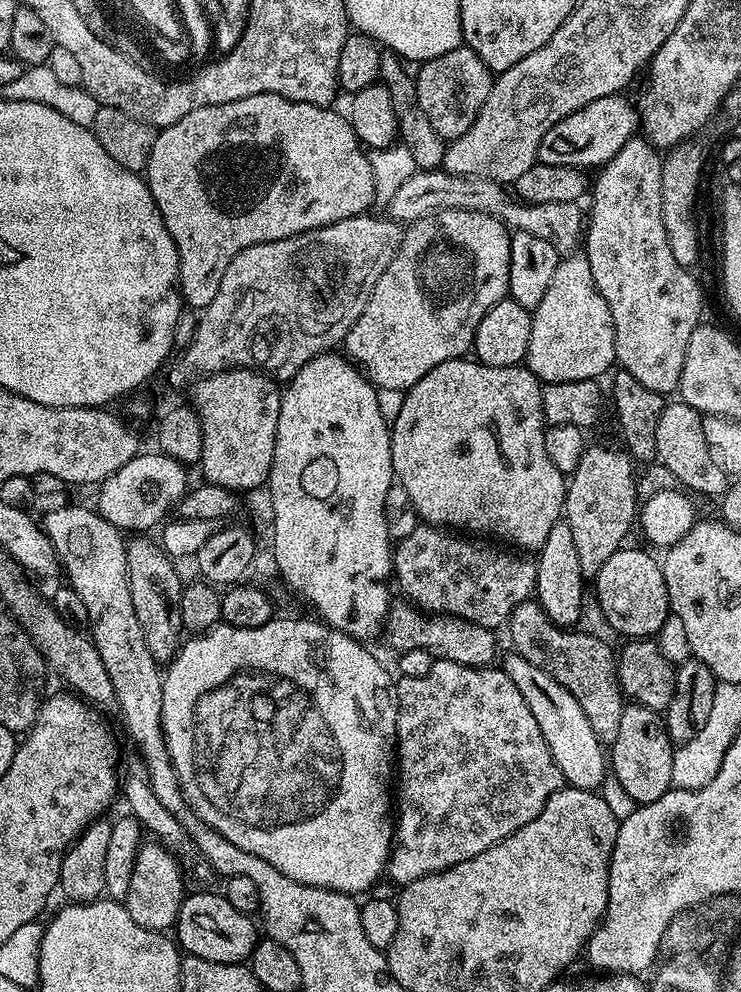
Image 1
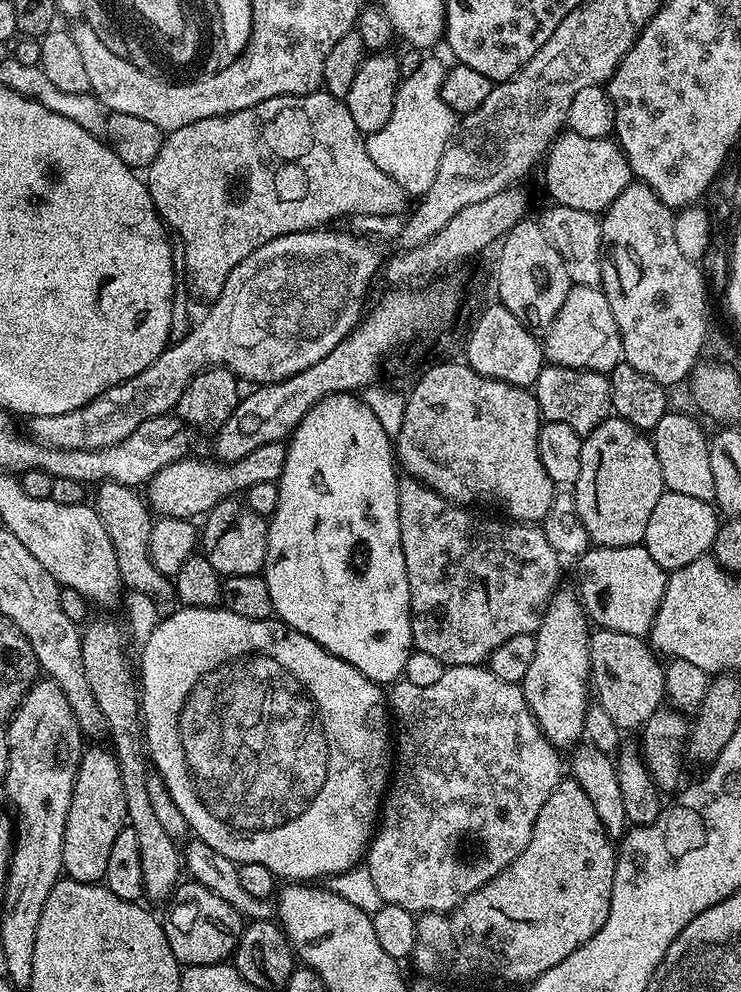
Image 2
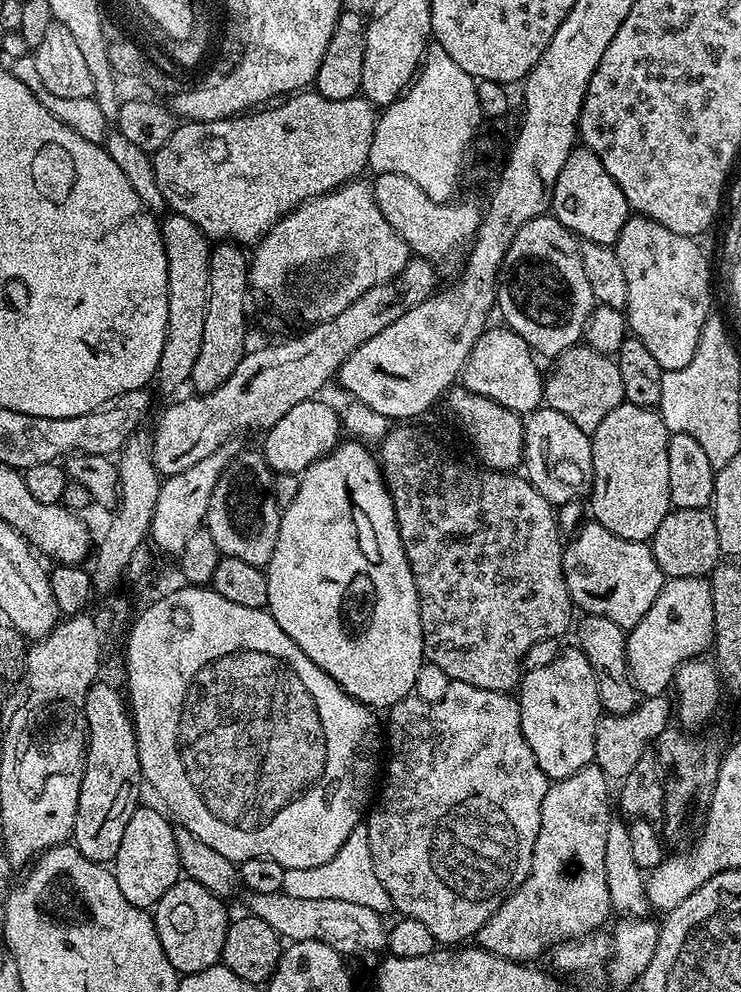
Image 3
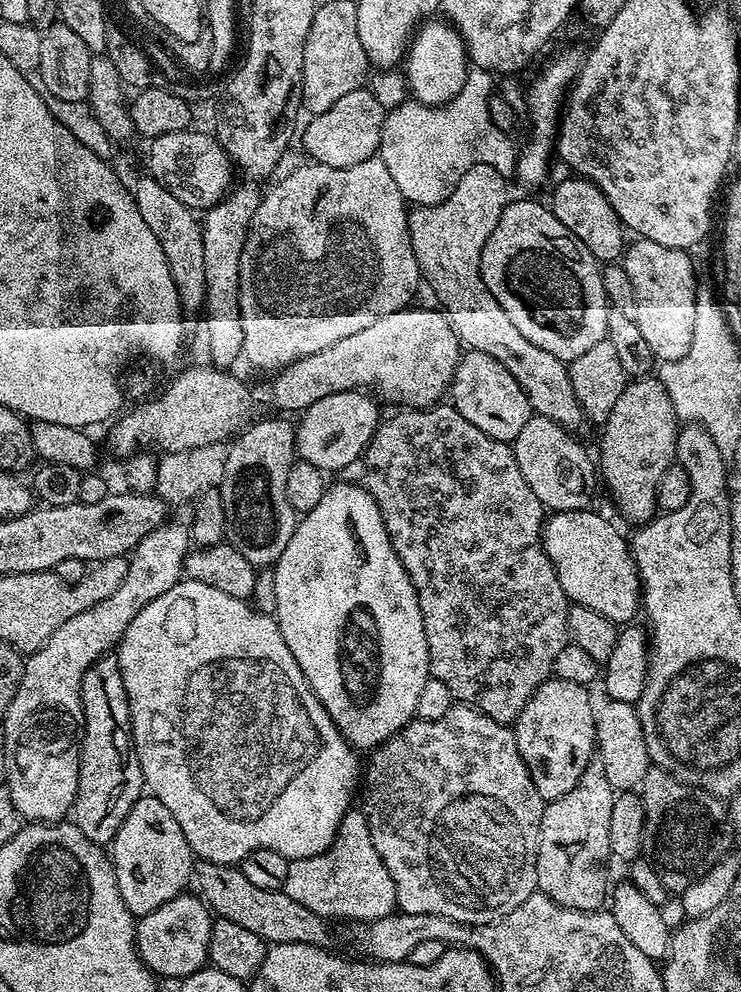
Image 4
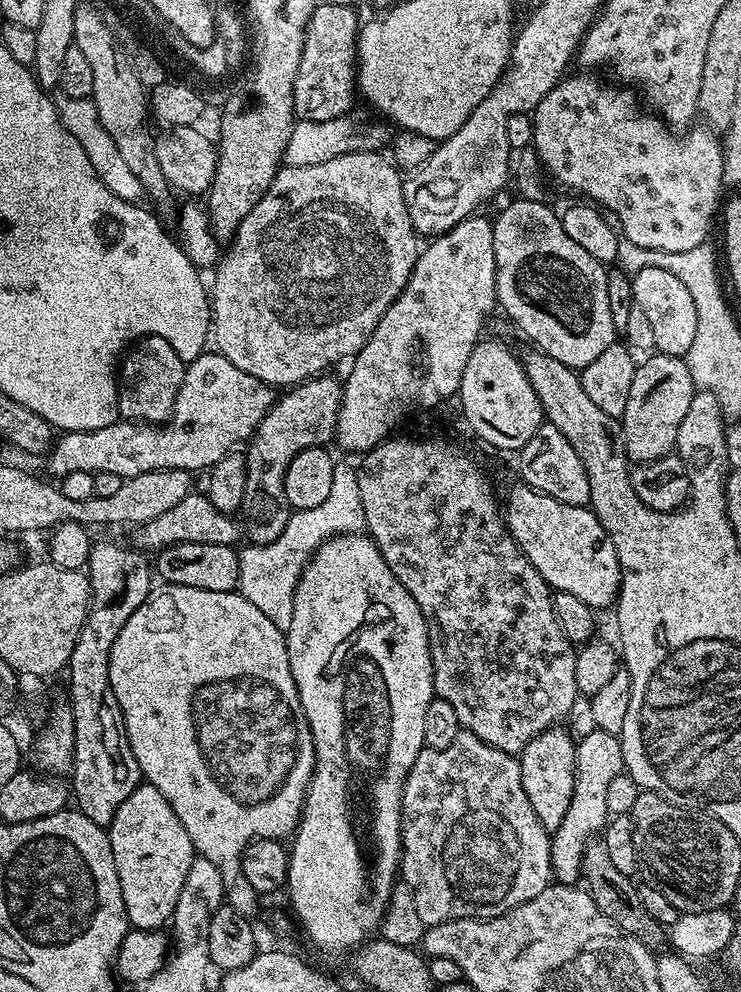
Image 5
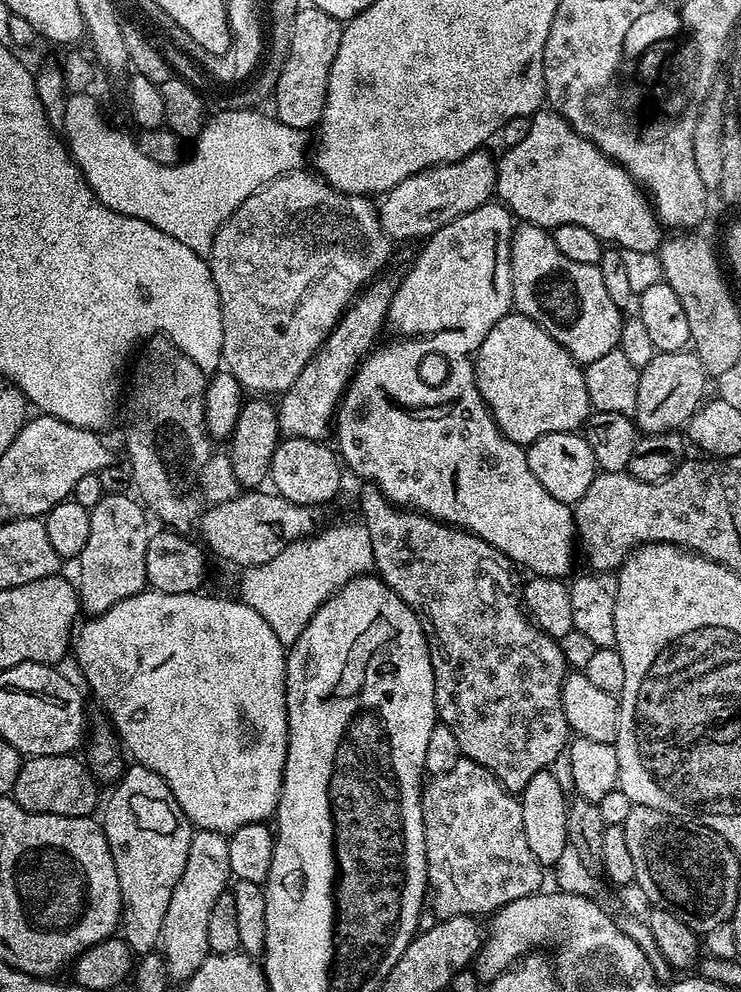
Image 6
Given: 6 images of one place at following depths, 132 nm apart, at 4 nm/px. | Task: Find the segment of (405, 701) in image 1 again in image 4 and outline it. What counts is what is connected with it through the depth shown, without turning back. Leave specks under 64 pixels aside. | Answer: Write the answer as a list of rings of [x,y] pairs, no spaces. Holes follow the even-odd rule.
[[[457,703],[445,717],[438,718],[438,722],[413,718],[403,730],[385,744],[381,744],[369,756],[372,757],[366,760],[366,771],[362,776],[363,787],[368,787],[362,811],[368,817],[374,849],[377,850],[378,857],[385,864],[394,880],[394,886],[397,887],[399,911],[406,914],[438,914],[459,924],[489,924],[492,920],[500,920],[506,914],[510,914],[510,910],[522,906],[522,902],[526,902],[526,898],[530,898],[532,893],[537,891],[536,855],[540,845],[540,827],[546,802],[538,794],[530,778],[530,770],[526,770],[522,754],[518,754],[516,734],[509,725],[494,722],[494,718],[482,714],[477,708]]]

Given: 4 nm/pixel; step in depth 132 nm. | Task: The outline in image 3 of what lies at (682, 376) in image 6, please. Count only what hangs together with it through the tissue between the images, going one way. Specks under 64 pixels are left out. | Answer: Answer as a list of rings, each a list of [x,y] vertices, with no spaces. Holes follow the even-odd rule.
[[[627,402],[619,404],[614,406],[614,410],[610,410],[610,414],[606,414],[606,418],[602,418],[602,422],[590,435],[592,437],[592,453],[594,454],[594,478],[592,479],[592,491],[590,493],[590,501],[592,500],[591,519],[595,523],[606,526],[606,530],[610,530],[610,534],[618,534],[618,538],[651,541],[652,536],[658,530],[658,526],[662,526],[662,518],[666,518],[668,513],[673,511],[672,503],[670,502],[670,465],[666,454],[670,433],[663,418],[660,417],[659,411],[656,408],[643,408]]]

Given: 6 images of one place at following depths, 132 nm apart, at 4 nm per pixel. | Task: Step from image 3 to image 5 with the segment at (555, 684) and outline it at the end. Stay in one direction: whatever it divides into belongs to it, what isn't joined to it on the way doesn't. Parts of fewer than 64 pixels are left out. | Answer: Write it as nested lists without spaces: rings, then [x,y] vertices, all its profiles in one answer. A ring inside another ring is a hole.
[[[564,726],[547,728],[518,753],[518,759],[522,770],[522,786],[526,790],[526,798],[530,798],[530,806],[534,806],[534,814],[538,814],[544,828],[555,830],[562,822],[566,810],[570,810],[570,798],[574,798],[576,781],[574,736],[571,736]]]

